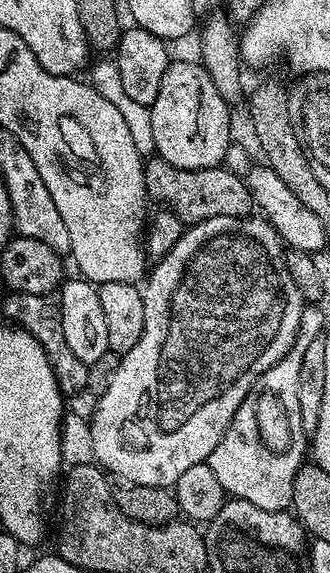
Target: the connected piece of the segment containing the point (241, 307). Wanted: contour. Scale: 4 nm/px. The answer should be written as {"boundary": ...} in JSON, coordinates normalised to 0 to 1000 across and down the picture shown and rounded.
{"boundary":[[[642,377],[639,380],[621,380],[612,387],[594,387],[576,393],[567,393],[561,400],[555,400],[552,408],[530,419],[515,429],[512,436],[503,438],[500,443],[491,445],[488,450],[476,452],[464,459],[461,469],[439,480],[436,494],[442,492],[442,499],[433,497],[427,501],[430,508],[430,529],[436,531],[436,569],[430,572],[430,585],[418,593],[412,593],[412,600],[400,600],[400,607],[385,618],[367,620],[358,627],[358,640],[352,642],[352,649],[345,654],[333,658],[333,668],[327,670],[327,677],[318,684],[294,696],[297,710],[285,716],[285,729],[276,728],[270,731],[273,740],[273,754],[276,754],[276,768],[279,768],[279,782],[285,784],[285,796],[294,806],[294,812],[306,815],[312,813],[321,820],[336,820],[345,827],[361,827],[355,832],[361,836],[409,841],[412,845],[448,845],[452,848],[485,848],[494,852],[524,850],[527,841],[533,838],[545,838],[545,829],[558,824],[570,824],[570,817],[582,817],[594,810],[606,810],[609,806],[624,806],[636,798],[636,791],[648,787],[648,784],[661,778],[661,773],[673,768],[673,759],[685,756],[691,745],[709,735],[709,721],[727,712],[727,705],[733,702],[748,700],[752,689],[745,688],[758,681],[758,672],[779,668],[785,661],[794,658],[794,651],[800,651],[812,642],[824,642],[855,623],[885,609],[885,602],[894,583],[903,583],[906,578],[906,558],[912,555],[915,543],[921,539],[921,525],[909,510],[897,503],[897,496],[888,494],[885,485],[876,480],[876,475],[867,468],[867,452],[861,449],[861,424],[852,415],[845,415],[836,403],[818,394],[818,389],[806,386],[803,380],[791,377],[736,377],[730,380],[718,380],[715,377]]]}

